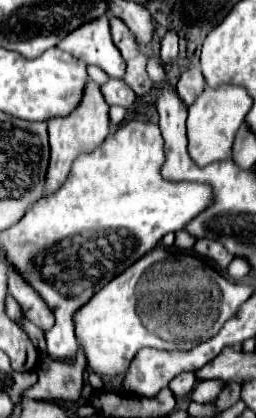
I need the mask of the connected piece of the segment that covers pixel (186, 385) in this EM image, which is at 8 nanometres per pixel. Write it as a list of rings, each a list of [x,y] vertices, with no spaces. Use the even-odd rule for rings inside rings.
[[[181,372],[179,376],[175,376],[175,378],[171,380],[169,388],[173,390],[173,394],[175,394],[177,398],[185,398],[185,396],[195,388],[195,384],[197,384],[195,372]]]

